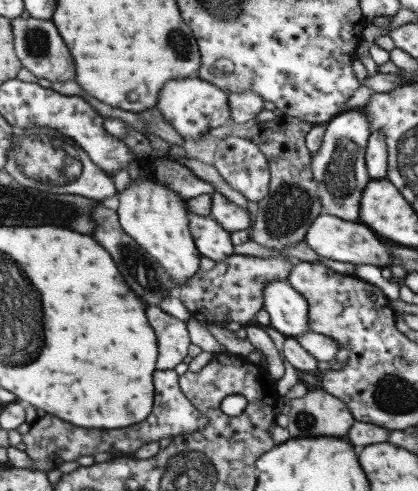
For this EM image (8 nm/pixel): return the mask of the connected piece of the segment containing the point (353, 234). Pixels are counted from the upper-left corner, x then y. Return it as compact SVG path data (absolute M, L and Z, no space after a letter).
M326 213L321 214L306 232L305 242L321 257L360 265L389 266L390 249L372 233L372 230L359 222L344 221Z

